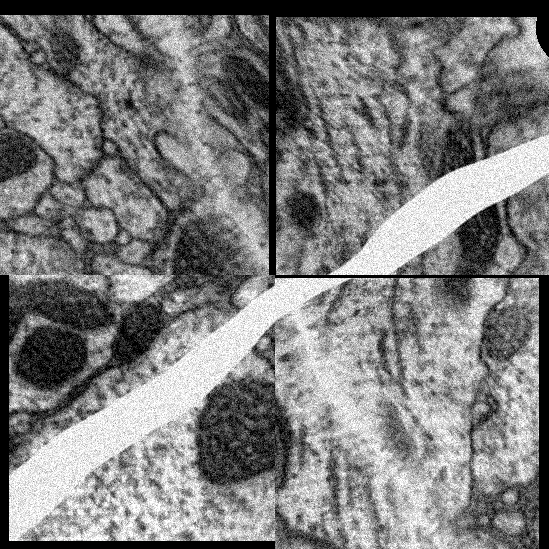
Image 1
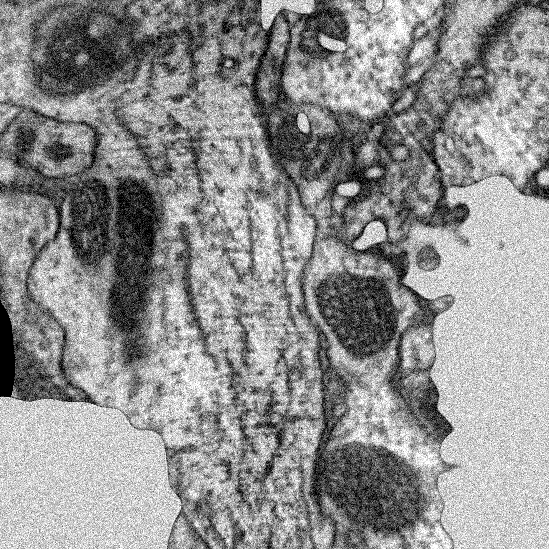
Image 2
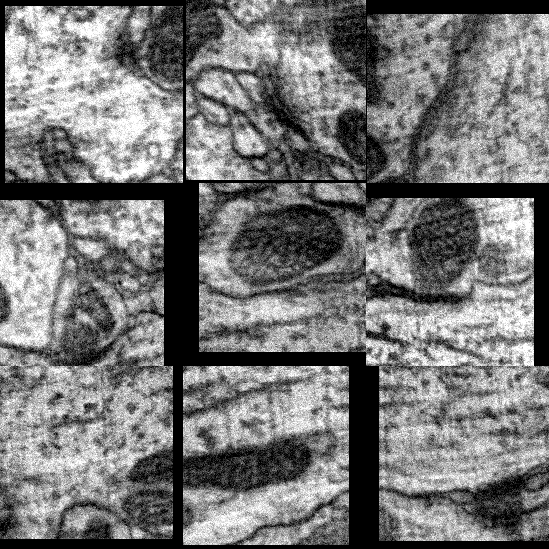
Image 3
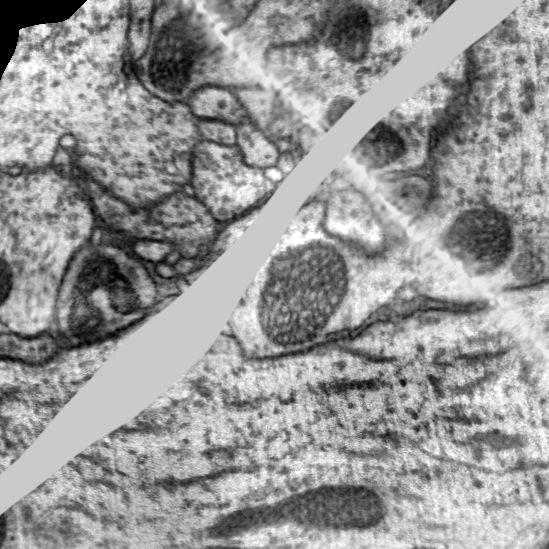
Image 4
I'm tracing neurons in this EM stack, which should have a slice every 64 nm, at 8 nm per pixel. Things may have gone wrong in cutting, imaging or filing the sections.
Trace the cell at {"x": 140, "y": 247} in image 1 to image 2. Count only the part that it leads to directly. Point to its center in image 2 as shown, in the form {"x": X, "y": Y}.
{"x": 443, "y": 304}

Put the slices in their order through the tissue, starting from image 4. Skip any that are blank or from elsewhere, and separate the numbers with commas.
4, 3, 2, 1

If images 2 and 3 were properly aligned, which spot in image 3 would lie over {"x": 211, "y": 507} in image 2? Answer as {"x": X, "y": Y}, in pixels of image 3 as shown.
{"x": 501, "y": 406}

